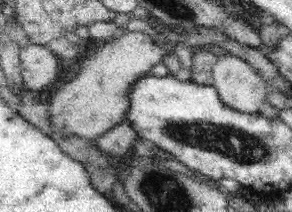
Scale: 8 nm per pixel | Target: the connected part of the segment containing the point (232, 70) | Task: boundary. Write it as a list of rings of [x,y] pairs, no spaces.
[[[225,54],[217,56],[217,61],[212,67],[213,85],[223,104],[229,108],[235,108],[239,112],[257,112],[261,104],[266,101],[265,95],[269,91],[263,78],[256,72],[256,69],[244,60],[242,54]]]

